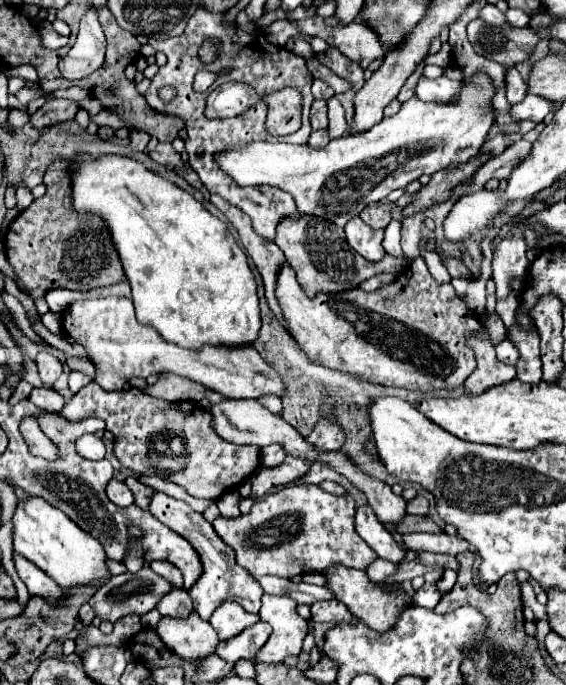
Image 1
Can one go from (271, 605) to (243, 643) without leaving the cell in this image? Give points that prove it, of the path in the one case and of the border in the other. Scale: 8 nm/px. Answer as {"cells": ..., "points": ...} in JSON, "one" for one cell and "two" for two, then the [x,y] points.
{"cells":"two","points":[[255,661],[257,651],[264,646],[272,633],[271,626],[262,619],[259,619]]}

